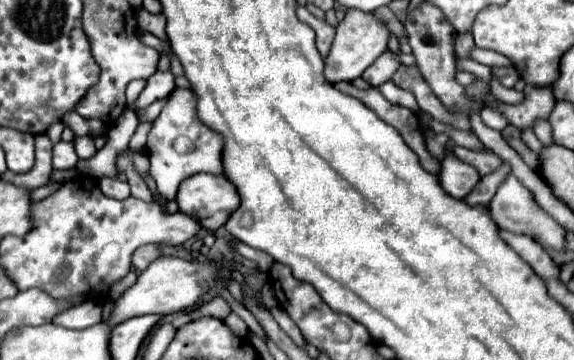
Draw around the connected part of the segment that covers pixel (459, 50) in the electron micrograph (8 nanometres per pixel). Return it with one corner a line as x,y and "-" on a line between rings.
467,32
467,34
457,34
455,54
457,54
457,56
467,56
469,48
473,48
473,34
471,34
471,32

